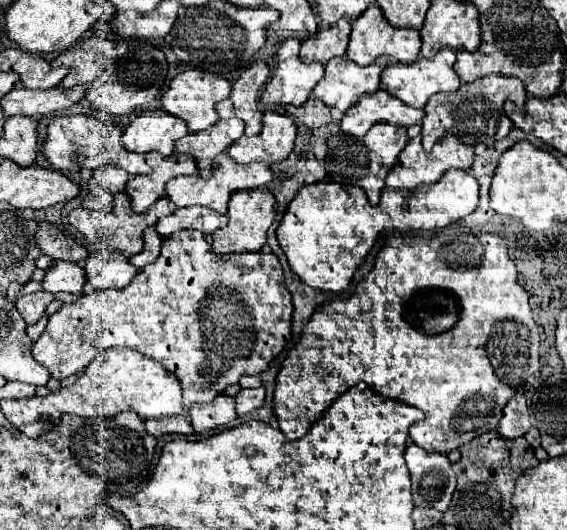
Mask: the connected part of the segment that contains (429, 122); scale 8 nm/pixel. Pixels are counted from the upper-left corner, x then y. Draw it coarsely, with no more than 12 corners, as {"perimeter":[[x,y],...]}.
{"perimeter":[[489,75],[425,105],[423,147],[445,133],[493,145],[513,129],[517,77]]}

